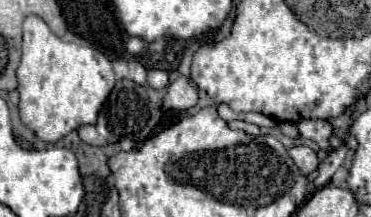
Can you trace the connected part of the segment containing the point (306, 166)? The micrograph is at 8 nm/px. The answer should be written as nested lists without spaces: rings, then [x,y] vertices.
[[[295,146],[295,148],[291,148],[289,156],[295,162],[295,166],[301,170],[301,174],[311,174],[319,166],[317,154],[311,148],[307,148],[307,146]]]

